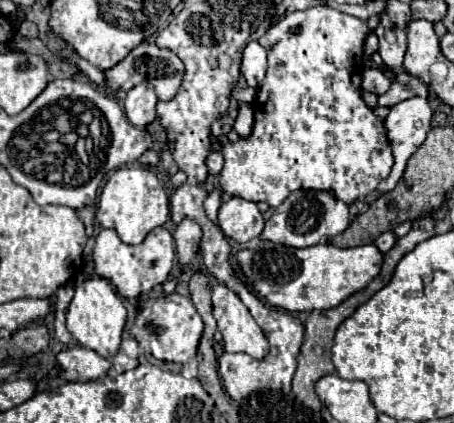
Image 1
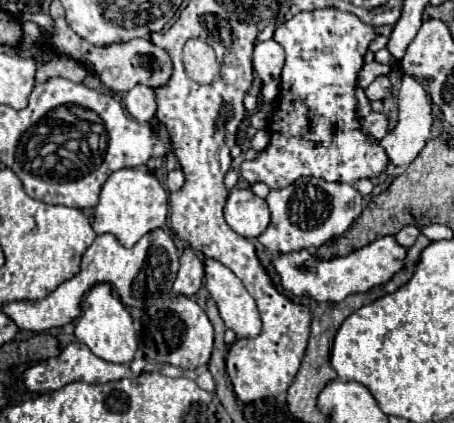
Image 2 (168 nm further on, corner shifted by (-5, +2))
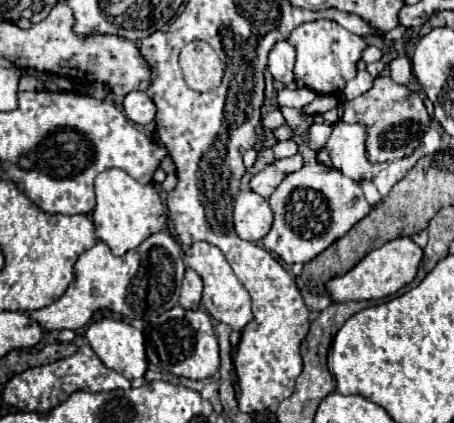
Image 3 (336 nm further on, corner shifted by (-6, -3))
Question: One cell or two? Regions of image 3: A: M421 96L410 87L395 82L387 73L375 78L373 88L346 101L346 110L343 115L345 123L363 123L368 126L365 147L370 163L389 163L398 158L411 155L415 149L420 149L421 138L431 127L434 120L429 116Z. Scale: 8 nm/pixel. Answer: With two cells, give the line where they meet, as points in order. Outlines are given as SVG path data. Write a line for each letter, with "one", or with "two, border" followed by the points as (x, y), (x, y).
A: one

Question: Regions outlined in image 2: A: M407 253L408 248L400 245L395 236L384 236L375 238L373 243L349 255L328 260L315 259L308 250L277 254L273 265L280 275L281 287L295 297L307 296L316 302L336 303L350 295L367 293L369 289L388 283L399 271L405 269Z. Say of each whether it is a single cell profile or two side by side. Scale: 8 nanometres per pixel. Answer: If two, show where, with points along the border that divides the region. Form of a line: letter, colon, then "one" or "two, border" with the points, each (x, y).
A: one

